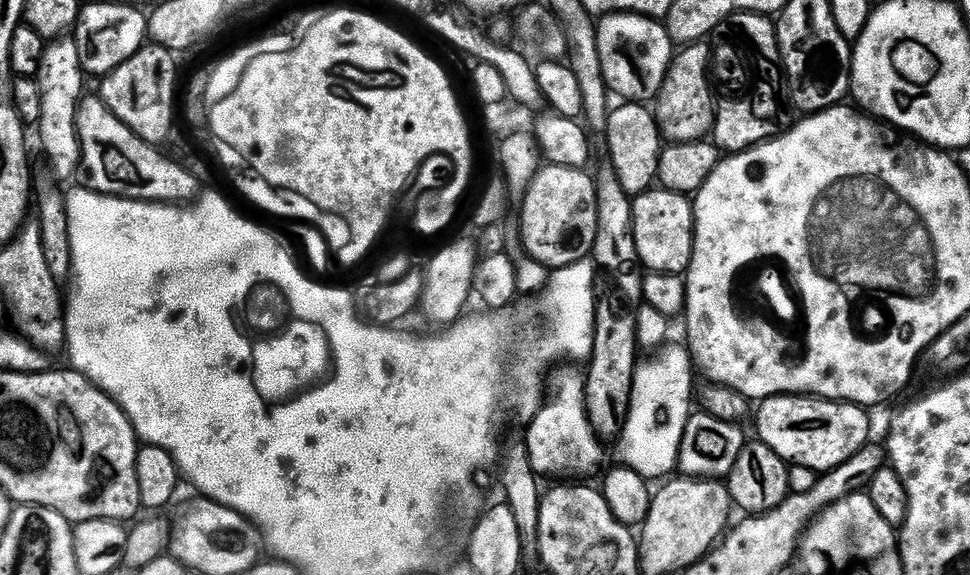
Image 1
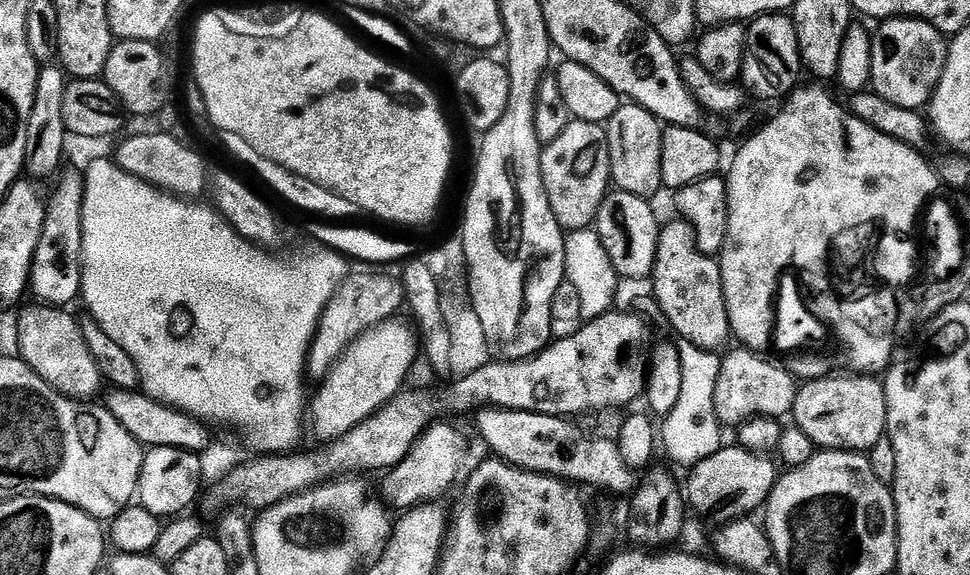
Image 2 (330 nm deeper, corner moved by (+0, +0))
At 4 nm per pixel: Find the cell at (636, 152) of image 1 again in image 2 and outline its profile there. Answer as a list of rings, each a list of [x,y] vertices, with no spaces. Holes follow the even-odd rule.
[[[621,103],[620,108],[608,119],[608,141],[610,142],[610,160],[612,162],[612,184],[619,191],[629,192],[635,196],[652,198],[662,188],[662,138],[664,128],[654,114],[647,112],[641,104]]]

